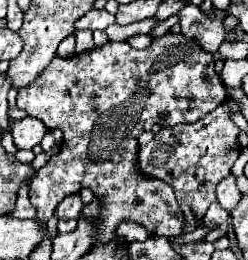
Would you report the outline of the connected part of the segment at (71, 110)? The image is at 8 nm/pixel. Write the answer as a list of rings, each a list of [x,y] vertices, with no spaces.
[[[167,32],[161,38],[153,38],[151,46],[145,50],[135,50],[126,41],[108,41],[103,48],[93,48],[91,52],[75,54],[71,58],[55,58],[41,72],[37,82],[21,88],[17,94],[17,108],[39,118],[49,128],[59,128],[65,136],[59,154],[39,168],[29,184],[29,198],[37,208],[37,220],[47,222],[65,196],[75,194],[81,188],[91,188],[95,196],[101,198],[101,222],[97,222],[99,238],[95,244],[111,242],[117,226],[125,220],[145,226],[151,234],[161,234],[167,238],[179,236],[183,230],[183,218],[173,188],[161,180],[145,178],[137,172],[137,136],[151,130],[155,124],[171,126],[181,122],[197,122],[223,104],[225,98],[225,84],[213,68],[213,56],[193,38],[185,38],[183,34]]]

